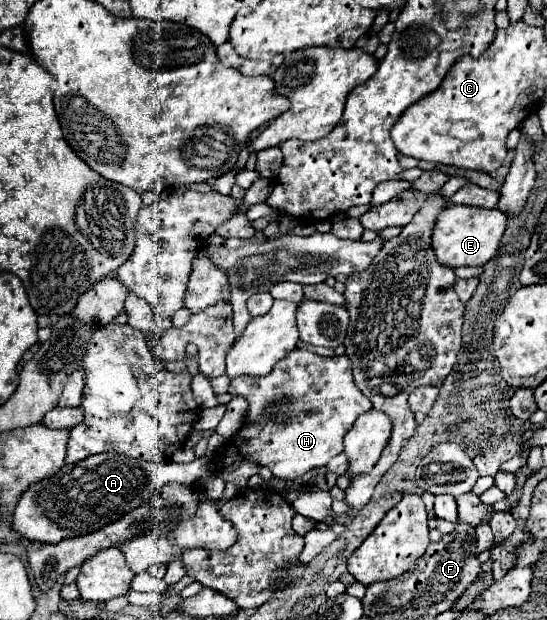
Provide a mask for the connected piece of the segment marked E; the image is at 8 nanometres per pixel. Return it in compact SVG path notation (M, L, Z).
M448 206L432 228L432 248L442 266L484 266L496 252L506 230L506 214L500 210L480 210L472 206Z

